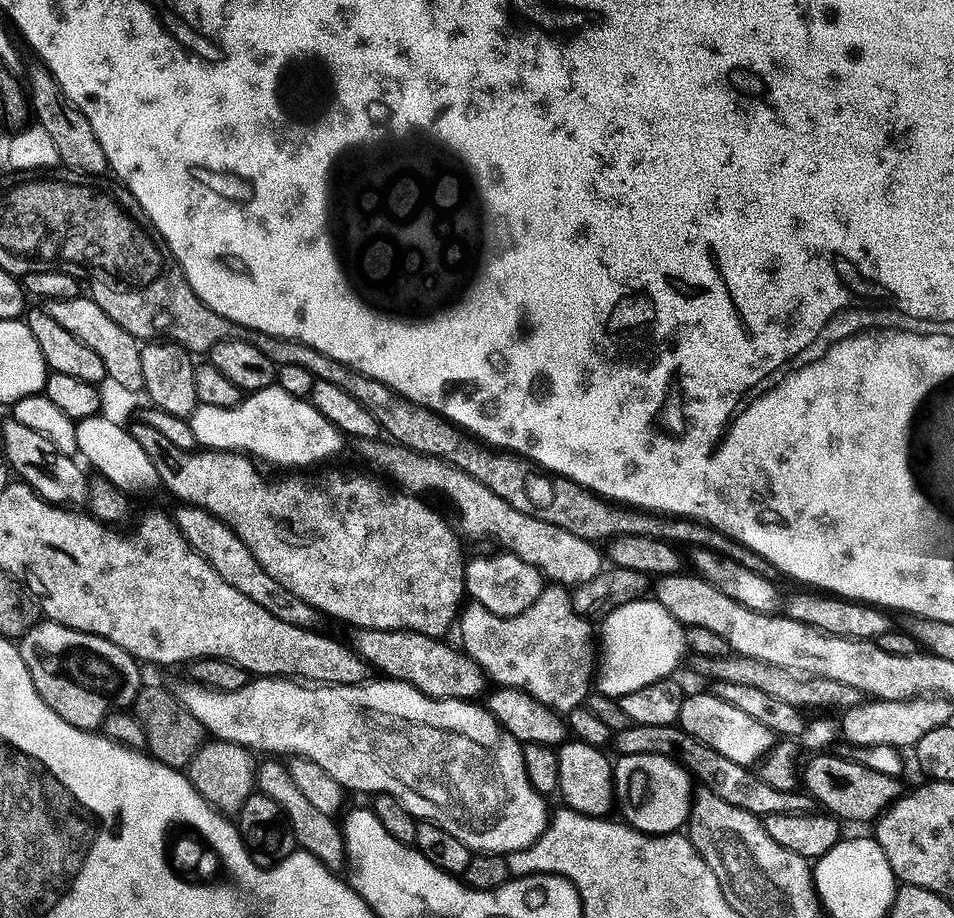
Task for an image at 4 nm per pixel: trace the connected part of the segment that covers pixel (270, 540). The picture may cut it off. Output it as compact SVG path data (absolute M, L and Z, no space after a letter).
M141 422L134 424L130 428L131 434L138 442L138 446L142 446L142 450L146 450L150 462L154 462L154 470L158 470L161 485L165 489L168 487L180 499L181 505L206 510L211 516L216 516L222 523L232 527L234 534L238 534L238 538L242 538L242 542L246 542L246 546L254 554L254 558L258 558L258 562L266 570L266 574L270 574L270 578L274 578L274 582L282 582L282 586L286 586L294 594L298 594L298 598L305 600L309 606L316 609L317 613L324 615L325 612L326 615L333 616L334 619L341 620L344 624L353 624L353 629L356 630L369 628L379 632L417 632L423 636L437 638L447 637L446 634L451 628L453 631L466 600L466 559L464 560L464 552L460 549L461 537L453 525L452 529L434 509L427 508L420 500L415 500L412 494L405 494L403 491L400 491L401 493L391 492L387 488L387 486L389 487L387 483L379 484L375 480L375 478L377 479L375 475L372 475L373 477L343 476L340 472L332 472L329 476L322 477L321 480L307 480L304 477L307 475L294 474L291 475L294 477L282 481L281 484L264 484L263 478L260 477L259 470L261 471L261 469L249 457L242 456L237 452L209 452L207 450L187 452L172 445L169 439L158 434L158 431L151 429L150 426Z

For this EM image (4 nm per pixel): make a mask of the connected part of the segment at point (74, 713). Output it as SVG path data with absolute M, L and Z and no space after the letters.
M37 622L19 641L18 647L22 662L26 662L26 670L30 670L30 678L34 678L34 686L46 706L50 706L58 718L84 732L103 729L109 716L129 711L140 697L141 665L106 638L61 624Z

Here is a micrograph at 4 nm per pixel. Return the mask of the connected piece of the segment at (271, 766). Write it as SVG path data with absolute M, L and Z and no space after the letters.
M268 758L257 767L257 789L263 796L268 796L278 802L284 811L285 819L295 834L297 845L318 858L328 869L341 873L347 865L344 835L337 821L326 814L321 814L305 797L302 790L294 783L287 765L276 758Z

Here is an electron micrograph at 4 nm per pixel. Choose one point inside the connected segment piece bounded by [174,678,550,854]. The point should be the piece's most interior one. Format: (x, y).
(451, 763)

